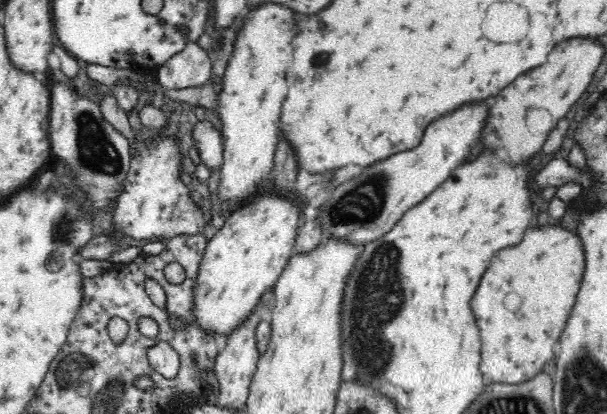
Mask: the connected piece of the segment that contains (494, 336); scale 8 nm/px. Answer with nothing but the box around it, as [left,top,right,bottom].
[471,227,585,384]

